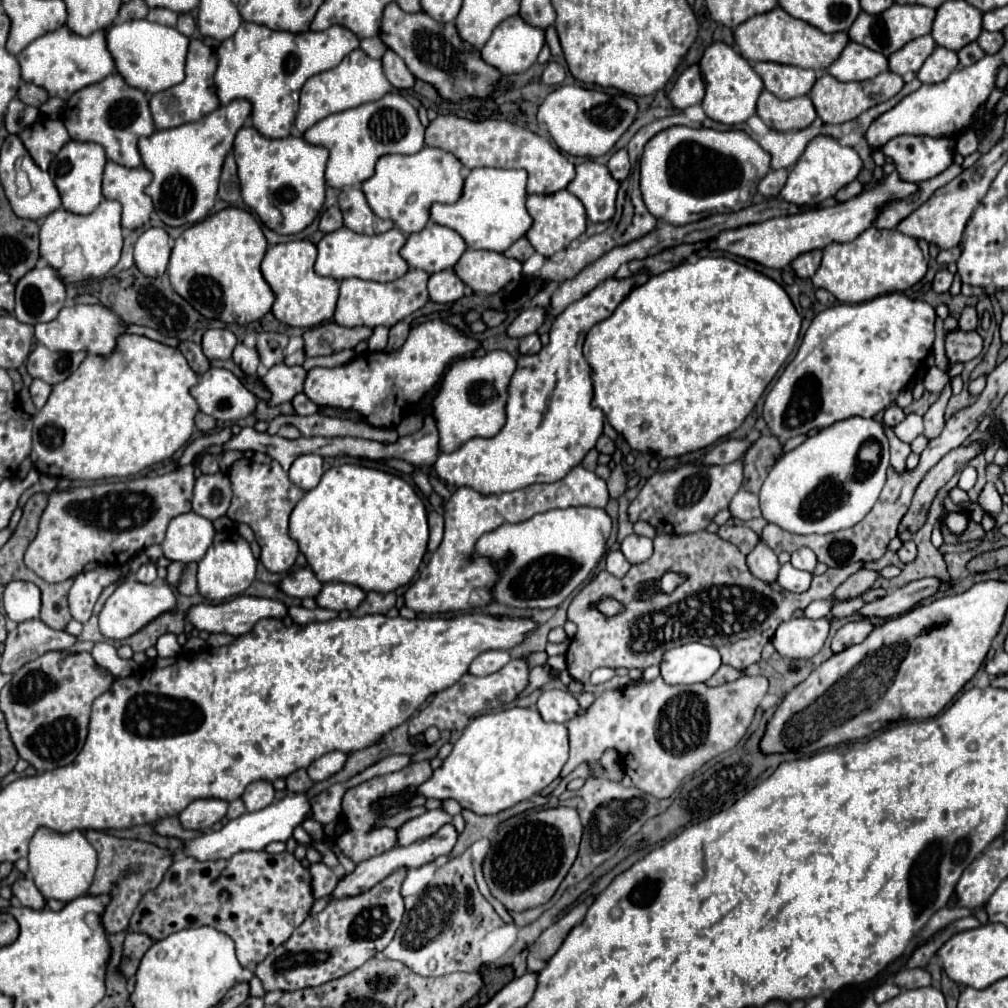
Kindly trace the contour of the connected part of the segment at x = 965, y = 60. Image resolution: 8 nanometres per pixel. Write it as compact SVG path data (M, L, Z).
M971 42L971 44L967 44L965 48L961 48L961 50L957 52L957 56L959 56L959 62L961 62L963 66L971 66L971 64L975 64L977 60L981 60L981 58L985 56L985 52L979 48L977 42Z

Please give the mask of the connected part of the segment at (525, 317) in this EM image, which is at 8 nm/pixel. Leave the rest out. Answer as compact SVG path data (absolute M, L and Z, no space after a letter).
M527 308L523 310L509 326L507 334L513 336L513 338L523 338L527 334L533 334L537 332L537 328L543 324L545 320L545 314L547 314L547 308Z

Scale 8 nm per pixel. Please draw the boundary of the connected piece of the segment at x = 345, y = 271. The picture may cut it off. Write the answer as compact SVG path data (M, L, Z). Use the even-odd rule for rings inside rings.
M339 228L331 234L325 234L317 244L317 262L315 272L319 276L329 276L335 280L345 278L361 278L361 280L375 280L375 282L393 282L407 272L407 262L399 256L401 246L405 244L405 236L393 228L385 234L363 236L349 228Z

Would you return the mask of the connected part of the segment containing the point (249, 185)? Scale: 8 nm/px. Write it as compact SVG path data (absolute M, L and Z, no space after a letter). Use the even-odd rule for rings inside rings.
M243 126L235 136L233 156L243 202L267 228L277 234L299 234L321 214L325 200L323 174L329 158L327 148L313 146L299 136L271 140L261 136L253 126Z

